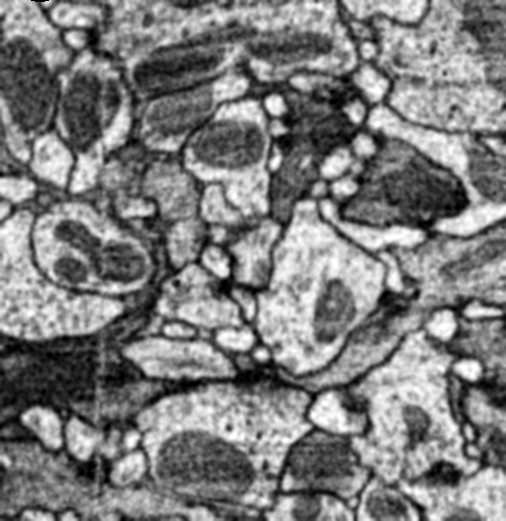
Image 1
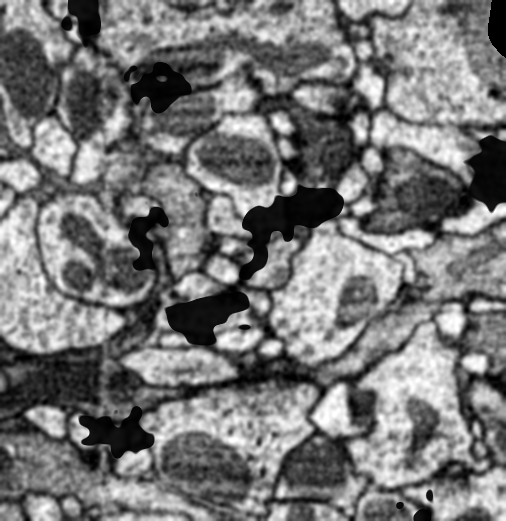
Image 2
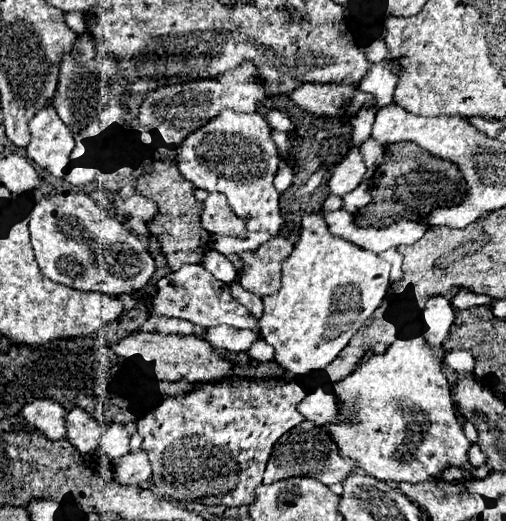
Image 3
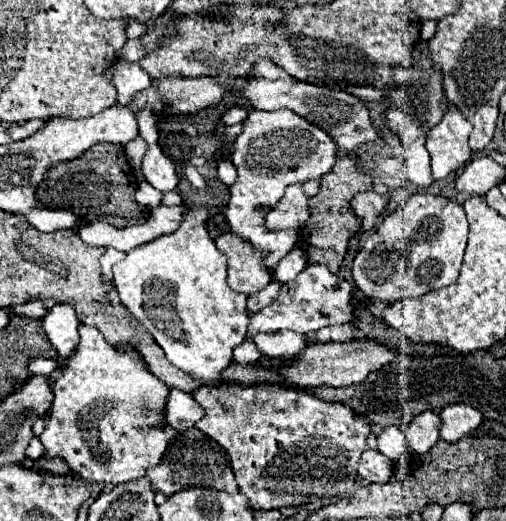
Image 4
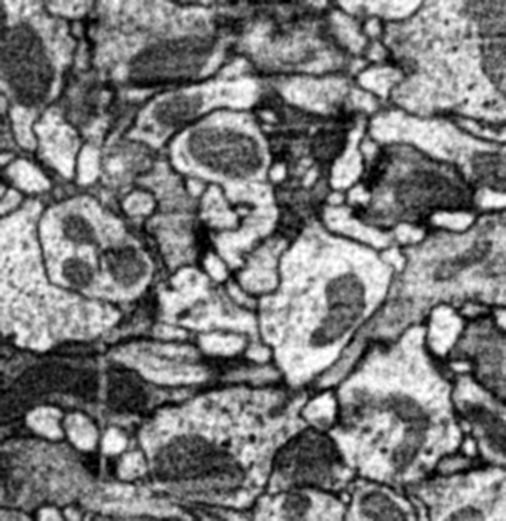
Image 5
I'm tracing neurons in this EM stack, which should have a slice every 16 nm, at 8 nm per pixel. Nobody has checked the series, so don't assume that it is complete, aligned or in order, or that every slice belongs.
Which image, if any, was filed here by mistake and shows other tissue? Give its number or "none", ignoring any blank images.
none

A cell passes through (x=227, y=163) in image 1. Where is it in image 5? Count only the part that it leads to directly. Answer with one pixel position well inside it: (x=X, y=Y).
(x=227, y=148)

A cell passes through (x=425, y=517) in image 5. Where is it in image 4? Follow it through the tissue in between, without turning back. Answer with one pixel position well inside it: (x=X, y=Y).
(x=82, y=514)

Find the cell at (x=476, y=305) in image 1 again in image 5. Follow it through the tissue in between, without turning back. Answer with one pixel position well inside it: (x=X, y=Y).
(x=470, y=311)

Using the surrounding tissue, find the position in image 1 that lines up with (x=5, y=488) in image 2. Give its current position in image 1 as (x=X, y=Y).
(x=3, y=505)

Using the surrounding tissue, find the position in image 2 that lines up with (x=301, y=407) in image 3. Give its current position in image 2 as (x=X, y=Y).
(x=313, y=414)

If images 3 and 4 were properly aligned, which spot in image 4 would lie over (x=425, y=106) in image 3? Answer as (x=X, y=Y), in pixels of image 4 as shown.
(x=85, y=109)

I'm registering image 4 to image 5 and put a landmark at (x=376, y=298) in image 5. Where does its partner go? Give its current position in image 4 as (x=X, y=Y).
(x=129, y=298)

